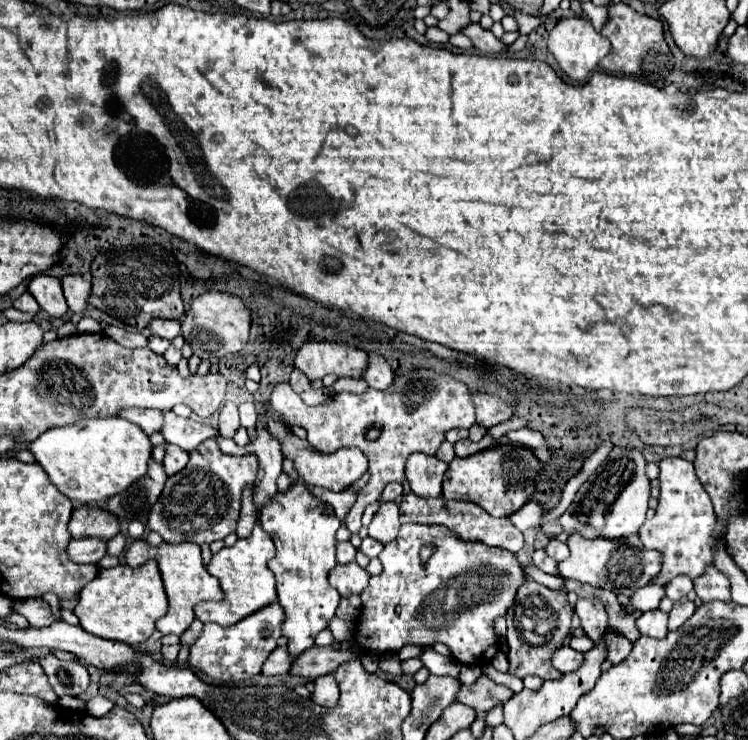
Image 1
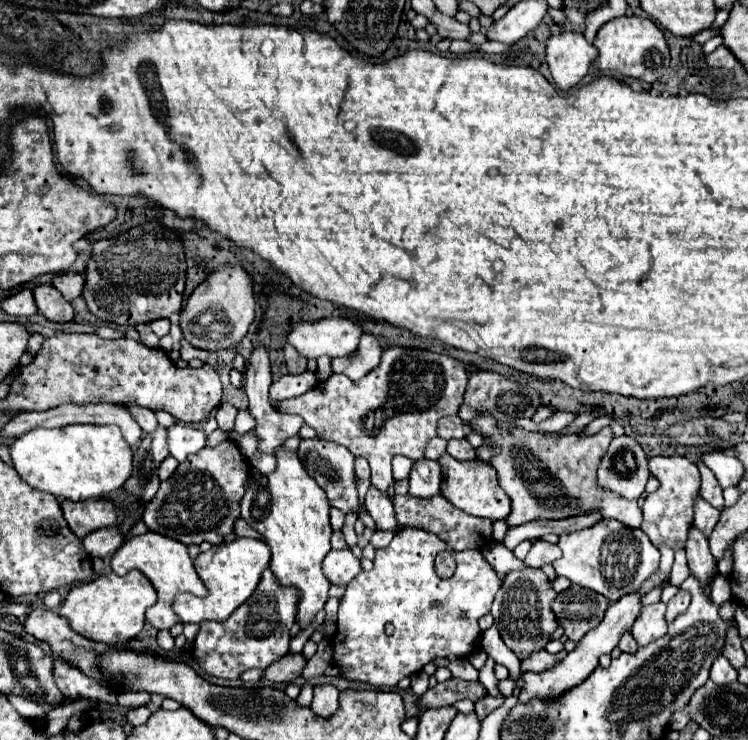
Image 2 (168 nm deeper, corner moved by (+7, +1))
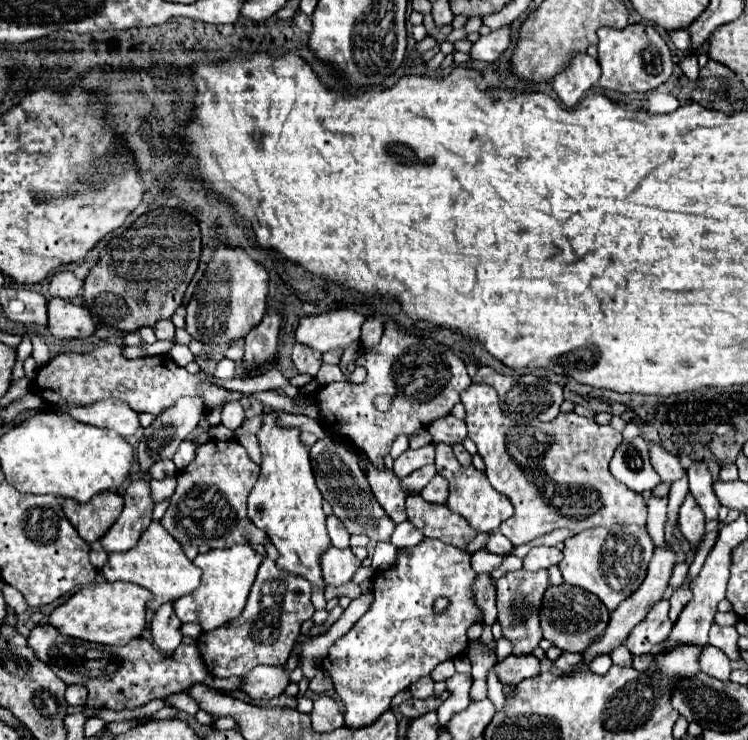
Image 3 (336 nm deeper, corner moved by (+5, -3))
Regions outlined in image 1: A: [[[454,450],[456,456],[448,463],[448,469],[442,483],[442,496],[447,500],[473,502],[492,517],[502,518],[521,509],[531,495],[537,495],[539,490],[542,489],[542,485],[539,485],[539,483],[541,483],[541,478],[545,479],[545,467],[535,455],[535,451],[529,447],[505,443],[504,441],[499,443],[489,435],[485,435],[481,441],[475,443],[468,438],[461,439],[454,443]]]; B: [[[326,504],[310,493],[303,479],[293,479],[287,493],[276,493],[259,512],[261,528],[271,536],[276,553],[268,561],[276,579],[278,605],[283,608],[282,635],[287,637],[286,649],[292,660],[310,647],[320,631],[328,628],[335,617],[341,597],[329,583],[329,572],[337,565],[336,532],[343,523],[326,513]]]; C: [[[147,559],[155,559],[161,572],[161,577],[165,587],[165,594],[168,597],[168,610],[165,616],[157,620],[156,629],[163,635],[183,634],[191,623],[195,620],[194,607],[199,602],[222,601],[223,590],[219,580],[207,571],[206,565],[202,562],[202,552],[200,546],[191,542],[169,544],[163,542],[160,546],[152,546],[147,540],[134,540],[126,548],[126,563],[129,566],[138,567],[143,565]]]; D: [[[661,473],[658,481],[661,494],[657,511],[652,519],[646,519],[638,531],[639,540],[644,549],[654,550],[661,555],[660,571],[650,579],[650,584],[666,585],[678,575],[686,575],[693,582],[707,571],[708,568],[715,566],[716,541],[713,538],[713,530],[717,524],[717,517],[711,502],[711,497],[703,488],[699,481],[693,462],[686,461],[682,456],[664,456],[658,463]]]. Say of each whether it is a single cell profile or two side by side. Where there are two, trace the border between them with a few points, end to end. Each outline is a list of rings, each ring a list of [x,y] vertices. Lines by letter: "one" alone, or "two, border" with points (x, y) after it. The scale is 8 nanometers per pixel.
A: two, border (498, 443), (467, 456), (456, 456)
B: one
C: one
D: one

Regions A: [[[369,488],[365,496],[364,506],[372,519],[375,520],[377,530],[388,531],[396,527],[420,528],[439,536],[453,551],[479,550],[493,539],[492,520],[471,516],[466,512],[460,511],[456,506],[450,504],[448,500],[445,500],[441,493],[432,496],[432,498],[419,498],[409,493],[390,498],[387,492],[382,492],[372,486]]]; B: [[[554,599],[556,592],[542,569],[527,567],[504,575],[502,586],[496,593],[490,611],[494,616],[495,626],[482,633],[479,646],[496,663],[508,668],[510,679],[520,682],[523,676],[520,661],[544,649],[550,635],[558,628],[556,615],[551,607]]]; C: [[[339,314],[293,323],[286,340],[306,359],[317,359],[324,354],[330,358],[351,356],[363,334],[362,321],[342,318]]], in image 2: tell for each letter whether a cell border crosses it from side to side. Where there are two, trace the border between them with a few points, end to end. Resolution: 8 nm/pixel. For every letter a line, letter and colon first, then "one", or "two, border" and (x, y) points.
A: two, border (393, 498), (394, 515), (399, 526)
B: two, border (494, 626), (499, 632), (503, 643), (520, 660)
C: one

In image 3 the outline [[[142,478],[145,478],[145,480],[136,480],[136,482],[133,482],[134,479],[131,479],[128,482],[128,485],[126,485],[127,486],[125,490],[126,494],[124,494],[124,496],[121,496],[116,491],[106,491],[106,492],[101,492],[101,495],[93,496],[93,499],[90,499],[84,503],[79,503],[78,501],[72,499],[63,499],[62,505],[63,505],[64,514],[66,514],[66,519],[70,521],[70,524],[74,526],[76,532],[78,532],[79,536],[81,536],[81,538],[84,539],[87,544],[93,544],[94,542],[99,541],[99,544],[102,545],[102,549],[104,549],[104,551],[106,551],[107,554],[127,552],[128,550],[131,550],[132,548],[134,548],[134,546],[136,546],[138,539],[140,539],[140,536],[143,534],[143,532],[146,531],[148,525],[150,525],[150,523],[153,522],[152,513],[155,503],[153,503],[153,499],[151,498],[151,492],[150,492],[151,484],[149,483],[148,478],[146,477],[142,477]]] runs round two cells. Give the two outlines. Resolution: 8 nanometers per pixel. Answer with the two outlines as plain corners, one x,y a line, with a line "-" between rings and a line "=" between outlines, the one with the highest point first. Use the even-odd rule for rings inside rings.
145,478
145,480
136,480
136,482
133,482
134,479
131,479
128,482
128,485
126,485
126,494
124,494
124,506
123,510
120,514
120,517
112,524
112,527
100,538
99,544
102,545
102,549
106,551
107,554
113,554
113,553
120,553
120,552
127,552
128,550
131,550
136,546
136,543
138,542
138,539
140,539
140,536
143,534
143,532
146,531
146,528
148,528
148,525
150,525
152,520
152,513
154,509
155,503
153,503
153,499
151,498
151,490
150,490
150,483
148,478
=
116,491
101,492
84,503
62,500
64,514
87,544
100,541
123,510
123,496

